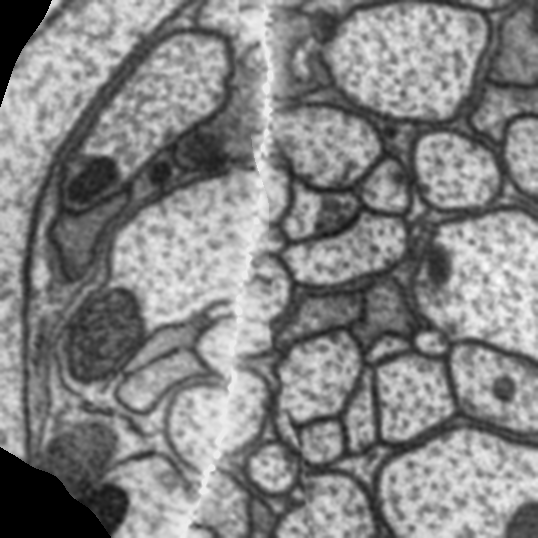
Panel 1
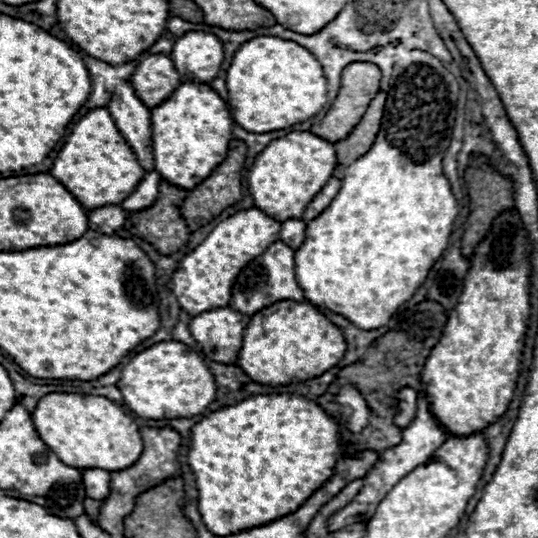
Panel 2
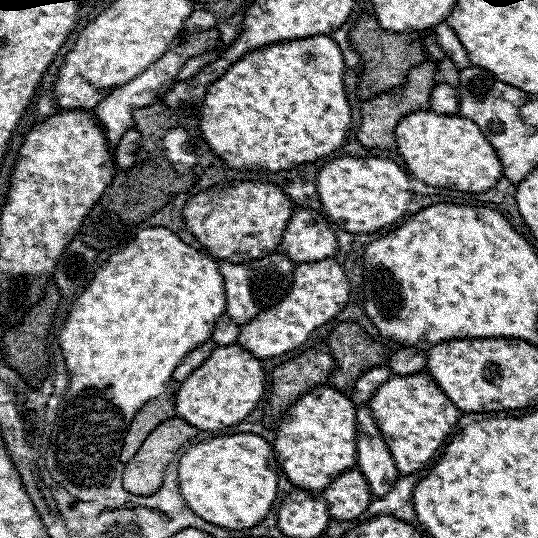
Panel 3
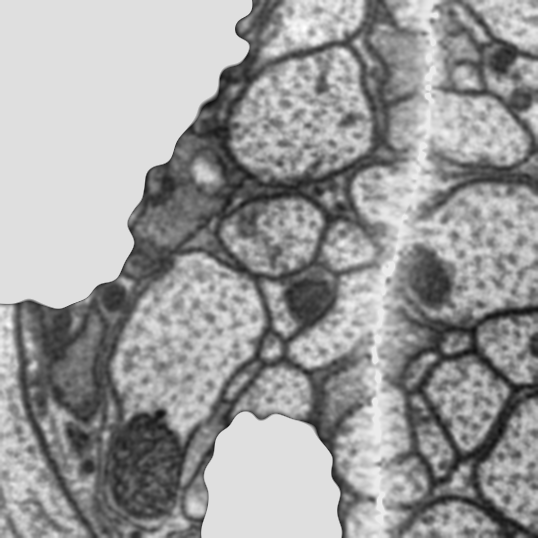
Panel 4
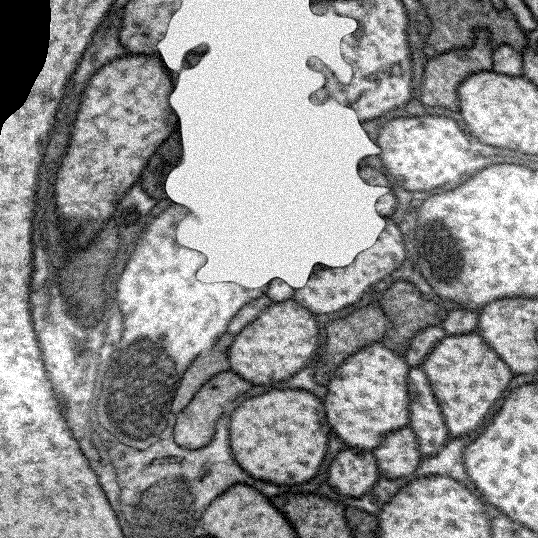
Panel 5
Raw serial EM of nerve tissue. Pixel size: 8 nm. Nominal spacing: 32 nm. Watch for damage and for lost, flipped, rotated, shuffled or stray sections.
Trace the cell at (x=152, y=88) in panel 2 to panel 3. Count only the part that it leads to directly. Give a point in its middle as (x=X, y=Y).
(x=349, y=495)

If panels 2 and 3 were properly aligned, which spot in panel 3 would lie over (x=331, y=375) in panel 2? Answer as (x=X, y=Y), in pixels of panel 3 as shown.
(x=198, y=184)

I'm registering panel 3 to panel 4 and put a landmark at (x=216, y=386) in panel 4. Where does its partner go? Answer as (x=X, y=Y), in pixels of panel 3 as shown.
(x=168, y=364)

